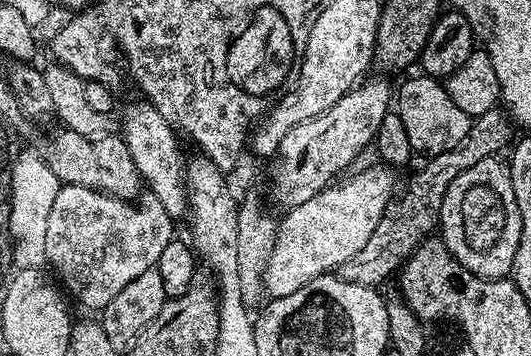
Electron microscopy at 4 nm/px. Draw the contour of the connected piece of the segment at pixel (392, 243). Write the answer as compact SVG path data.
M499 108L485 112L484 115L475 118L468 131L465 140L459 143L453 149L440 152L429 156L427 161L410 179L404 191L399 192L397 199L392 199L385 208L384 215L377 223L376 228L372 231L371 238L365 243L352 260L342 264L336 271L336 275L345 282L356 282L361 285L372 285L375 287L381 286L381 282L386 280L393 272L394 274L405 264L407 258L411 256L422 245L422 242L427 240L433 233L434 229L439 224L439 212L443 207L444 195L447 194L448 186L452 180L456 179L461 172L468 170L469 167L474 167L480 160L497 156L507 144L507 147L513 142L512 127L514 128L511 118Z

